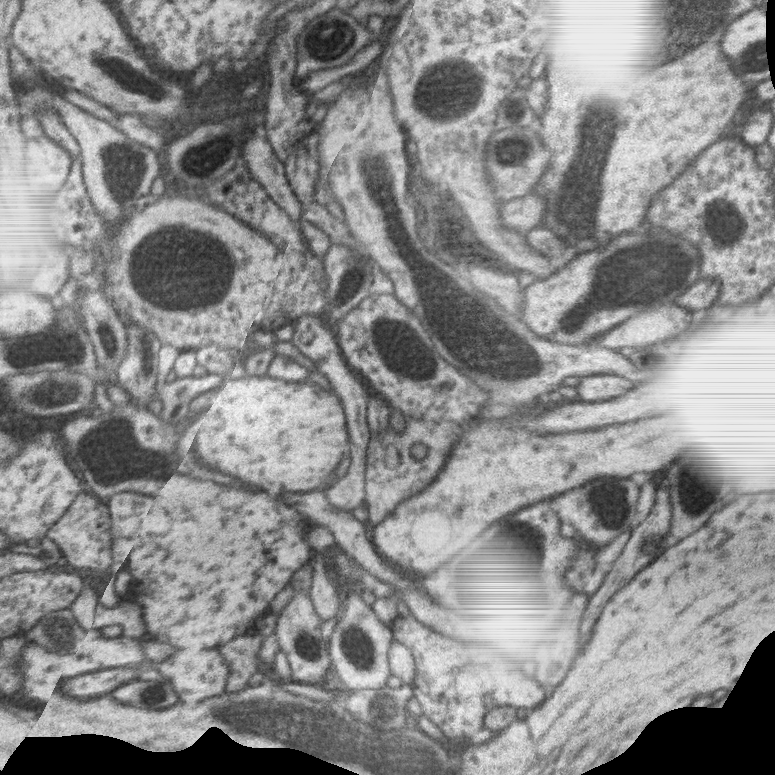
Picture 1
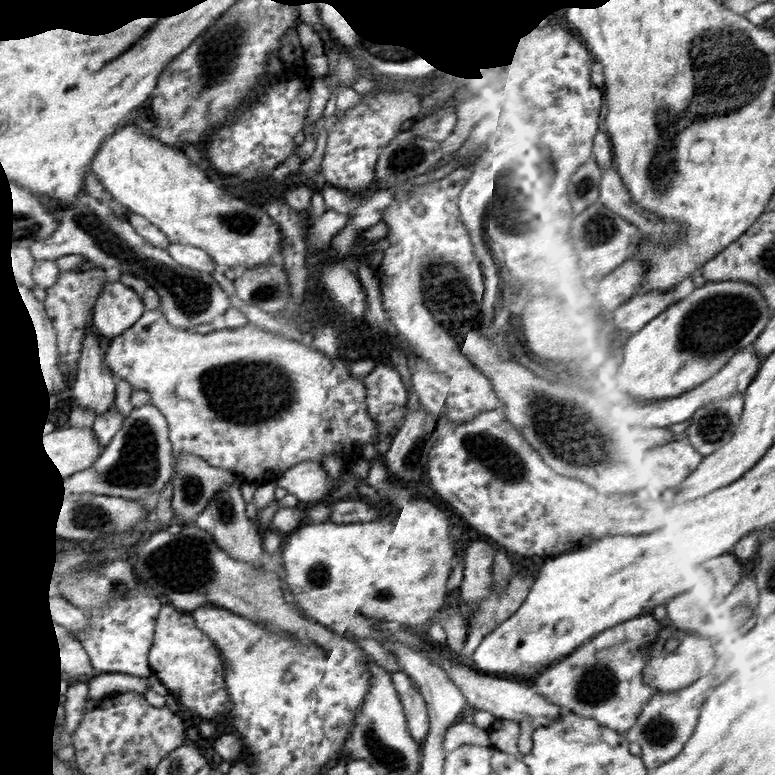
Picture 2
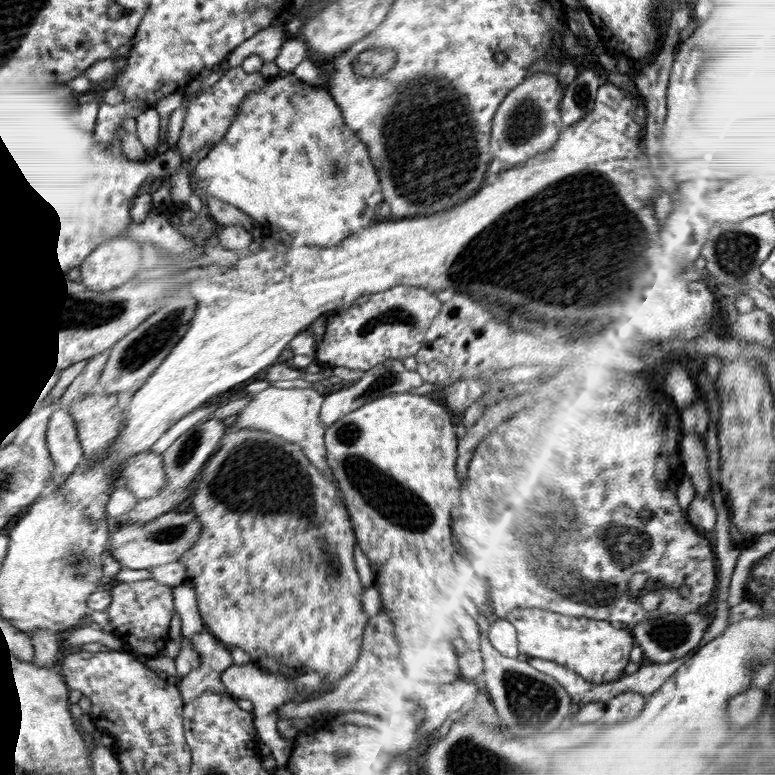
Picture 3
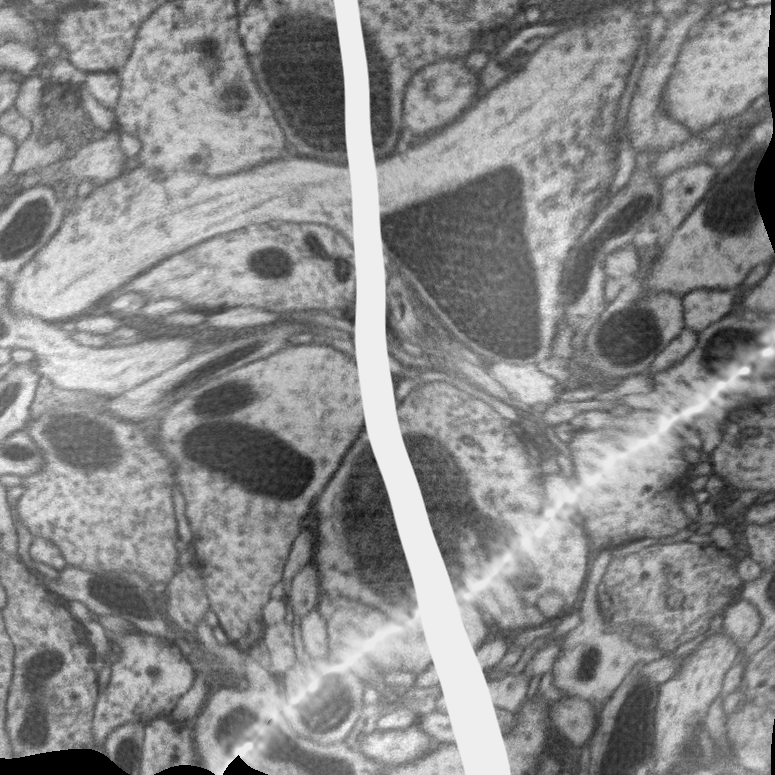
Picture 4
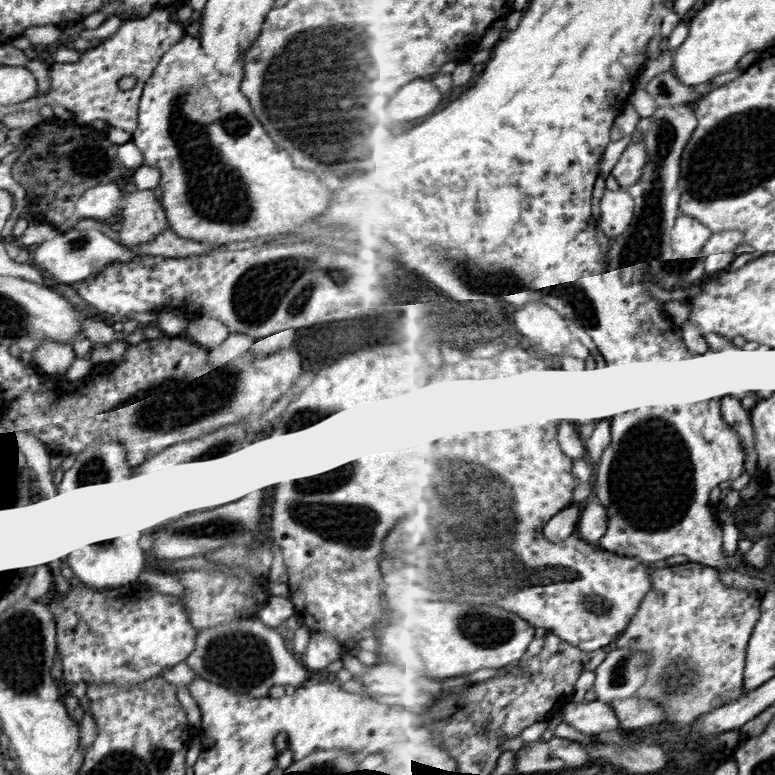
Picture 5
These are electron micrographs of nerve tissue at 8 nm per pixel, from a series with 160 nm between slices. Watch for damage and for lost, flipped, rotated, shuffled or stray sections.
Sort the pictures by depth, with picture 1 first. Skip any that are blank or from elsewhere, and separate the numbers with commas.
1, 2, 3, 4, 5

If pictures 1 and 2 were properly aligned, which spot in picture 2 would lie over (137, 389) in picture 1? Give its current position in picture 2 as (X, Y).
(214, 508)

